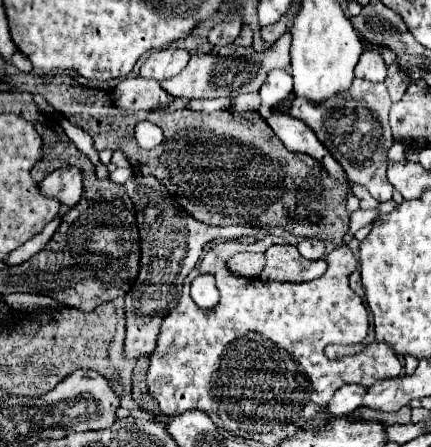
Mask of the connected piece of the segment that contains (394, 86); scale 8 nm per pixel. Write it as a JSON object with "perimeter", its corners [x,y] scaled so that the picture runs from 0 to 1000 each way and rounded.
{"perimeter":[[[900,112],[900,121],[891,125],[891,134],[896,134],[896,143],[900,143],[896,192],[900,192],[900,206],[905,206],[910,228],[923,228],[923,224],[937,215],[937,206],[942,206],[942,197],[947,197],[947,183],[951,183],[951,179],[942,179],[947,170],[942,170],[942,166],[933,166],[928,148],[919,143],[919,139],[923,139],[923,125],[919,125],[910,112]]]}

